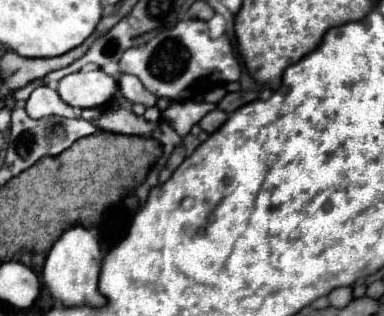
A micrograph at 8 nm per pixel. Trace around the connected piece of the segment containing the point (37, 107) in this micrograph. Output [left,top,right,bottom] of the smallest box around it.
[24,86,78,118]

